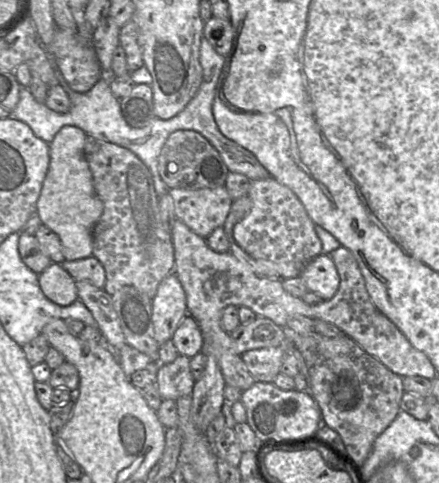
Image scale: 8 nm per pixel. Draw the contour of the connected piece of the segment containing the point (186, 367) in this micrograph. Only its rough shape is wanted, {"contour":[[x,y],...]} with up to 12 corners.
{"contour":[[179,356],[159,370],[164,399],[192,395],[191,359]]}

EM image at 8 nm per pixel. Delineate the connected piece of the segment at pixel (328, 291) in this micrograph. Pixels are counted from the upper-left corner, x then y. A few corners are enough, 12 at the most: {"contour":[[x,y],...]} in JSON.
{"contour":[[327,254],[308,262],[299,277],[324,301],[340,285]]}

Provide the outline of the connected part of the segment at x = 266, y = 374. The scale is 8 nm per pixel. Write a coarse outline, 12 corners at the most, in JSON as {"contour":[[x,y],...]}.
{"contour":[[287,345],[241,355],[256,382],[273,383]]}

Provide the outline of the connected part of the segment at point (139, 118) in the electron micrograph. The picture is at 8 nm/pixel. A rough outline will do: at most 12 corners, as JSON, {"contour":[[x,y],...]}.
{"contour":[[136,84],[119,99],[121,113],[132,128],[153,118],[151,85]]}

